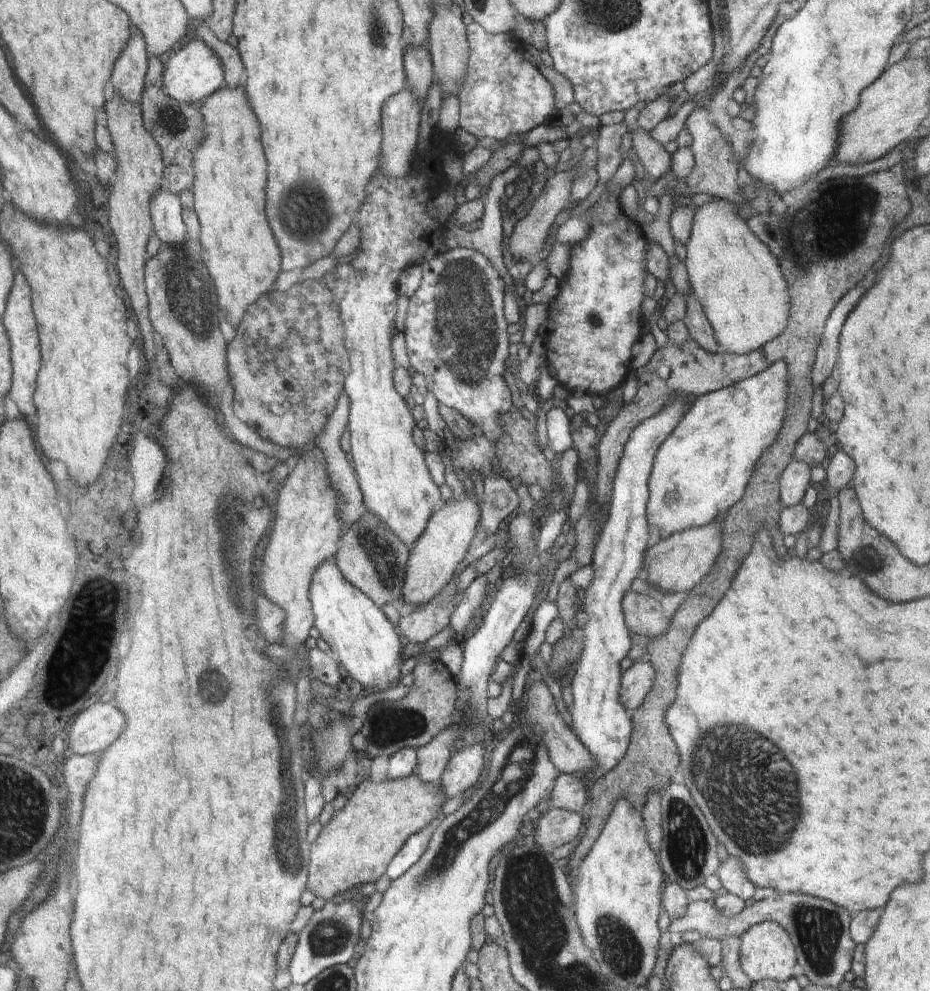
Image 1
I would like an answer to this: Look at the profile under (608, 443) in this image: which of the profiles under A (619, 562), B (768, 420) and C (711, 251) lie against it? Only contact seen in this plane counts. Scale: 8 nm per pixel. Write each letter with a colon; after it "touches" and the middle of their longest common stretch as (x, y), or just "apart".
A: touches (635, 427)
B: touches (733, 383)
C: touches (740, 353)

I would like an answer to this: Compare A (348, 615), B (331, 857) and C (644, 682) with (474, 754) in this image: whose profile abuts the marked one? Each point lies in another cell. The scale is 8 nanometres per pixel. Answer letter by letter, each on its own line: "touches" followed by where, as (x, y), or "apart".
A: apart
B: touches (442, 792)
C: apart

